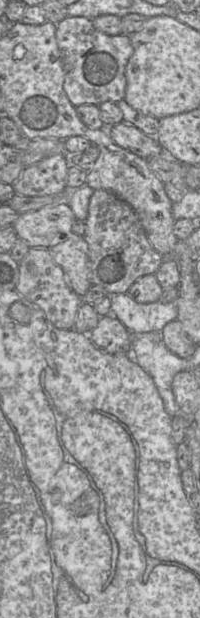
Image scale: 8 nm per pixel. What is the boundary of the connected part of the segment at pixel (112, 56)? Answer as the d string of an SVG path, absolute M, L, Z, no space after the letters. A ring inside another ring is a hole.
M68 16L57 24L56 39L64 66L64 91L75 107L106 101L117 103L125 98L125 68L133 54L127 34L108 35L97 30L89 18Z

